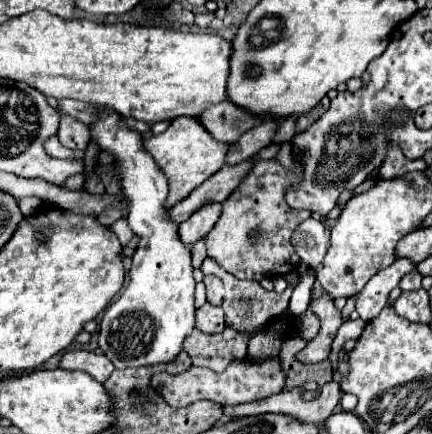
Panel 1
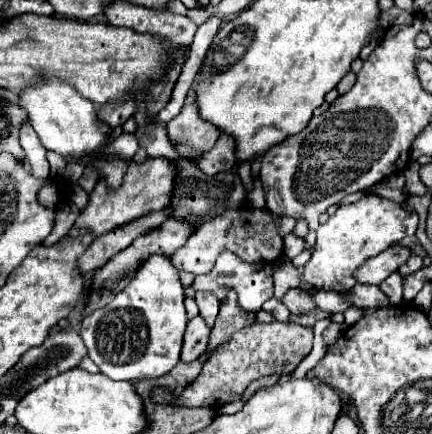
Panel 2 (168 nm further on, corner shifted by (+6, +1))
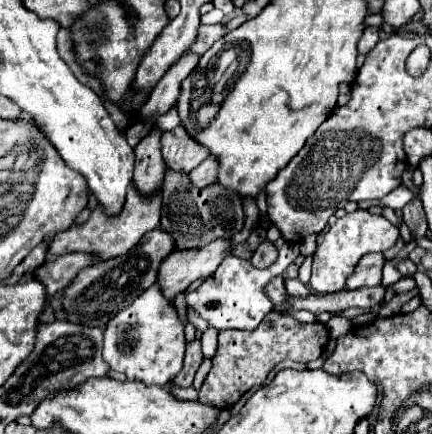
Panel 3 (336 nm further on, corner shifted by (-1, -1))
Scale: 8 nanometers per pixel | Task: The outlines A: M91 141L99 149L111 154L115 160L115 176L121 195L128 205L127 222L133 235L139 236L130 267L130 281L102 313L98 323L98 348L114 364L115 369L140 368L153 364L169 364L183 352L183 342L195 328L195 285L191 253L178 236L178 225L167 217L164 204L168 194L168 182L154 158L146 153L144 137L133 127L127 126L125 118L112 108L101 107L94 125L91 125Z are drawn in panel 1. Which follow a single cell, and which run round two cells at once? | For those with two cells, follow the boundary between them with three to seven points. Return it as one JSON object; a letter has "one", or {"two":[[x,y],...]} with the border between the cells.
{"A":"one"}

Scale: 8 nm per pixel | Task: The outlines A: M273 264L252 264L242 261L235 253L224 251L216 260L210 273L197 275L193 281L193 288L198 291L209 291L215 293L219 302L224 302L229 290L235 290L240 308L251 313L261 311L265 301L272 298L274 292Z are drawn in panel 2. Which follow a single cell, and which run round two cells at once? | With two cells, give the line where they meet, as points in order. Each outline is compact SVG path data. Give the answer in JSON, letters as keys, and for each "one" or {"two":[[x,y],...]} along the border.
{"A":"one"}

